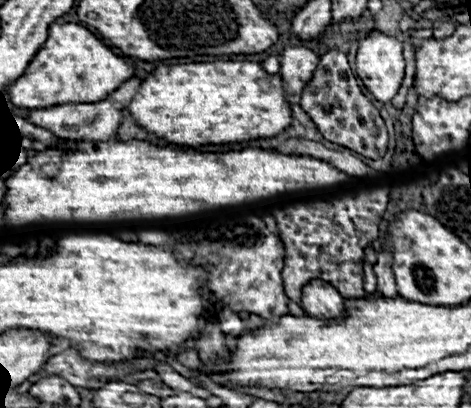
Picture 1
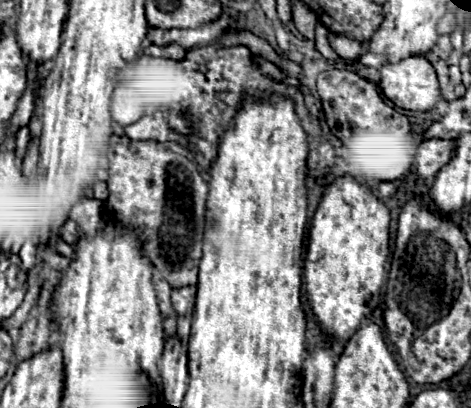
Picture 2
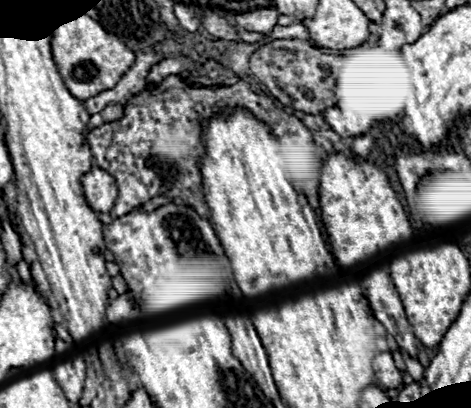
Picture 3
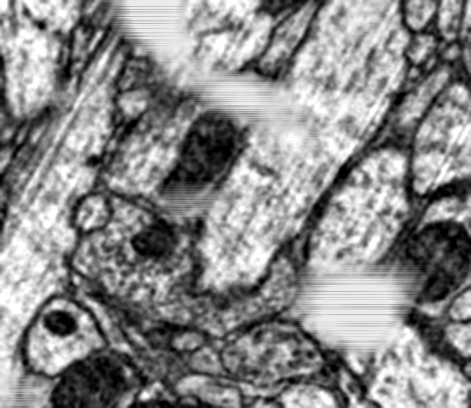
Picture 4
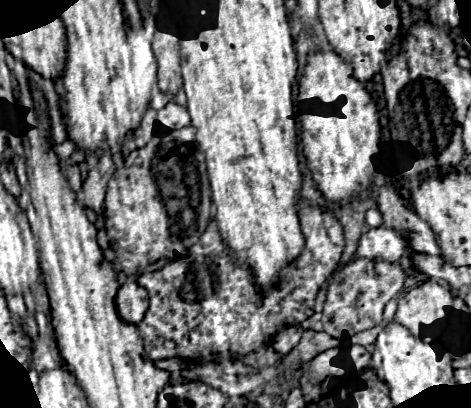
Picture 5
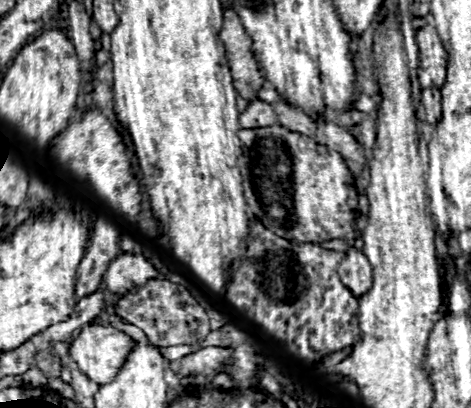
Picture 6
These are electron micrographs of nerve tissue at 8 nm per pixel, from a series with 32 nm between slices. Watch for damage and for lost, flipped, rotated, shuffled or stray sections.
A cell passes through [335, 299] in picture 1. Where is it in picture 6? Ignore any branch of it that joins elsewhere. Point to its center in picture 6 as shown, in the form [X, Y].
[354, 271]

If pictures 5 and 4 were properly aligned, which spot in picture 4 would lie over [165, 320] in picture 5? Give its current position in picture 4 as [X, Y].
[106, 246]

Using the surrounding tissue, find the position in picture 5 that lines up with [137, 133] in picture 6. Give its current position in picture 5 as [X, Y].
[284, 90]

